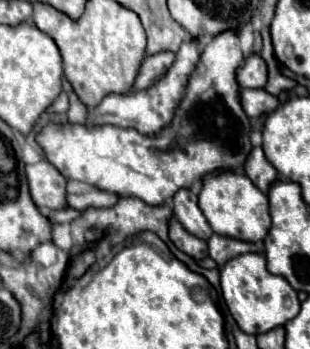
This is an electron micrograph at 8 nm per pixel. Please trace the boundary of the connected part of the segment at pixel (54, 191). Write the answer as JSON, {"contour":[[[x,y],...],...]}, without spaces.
{"contour":[[[40,161],[26,165],[26,175],[30,183],[30,195],[40,209],[66,209],[66,177],[50,165],[50,161]]]}

